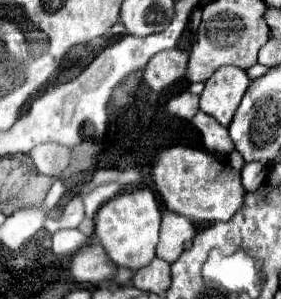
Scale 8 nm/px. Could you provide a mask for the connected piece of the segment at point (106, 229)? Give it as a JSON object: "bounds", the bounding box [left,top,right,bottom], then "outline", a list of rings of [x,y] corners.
{"bounds":[95,189,161,271],"outline":[[[137,189],[113,197],[99,209],[99,213],[95,215],[95,237],[99,239],[105,253],[111,257],[115,265],[137,271],[147,263],[151,263],[151,259],[155,257],[159,223],[161,223],[161,209],[155,193],[151,189]]]}

